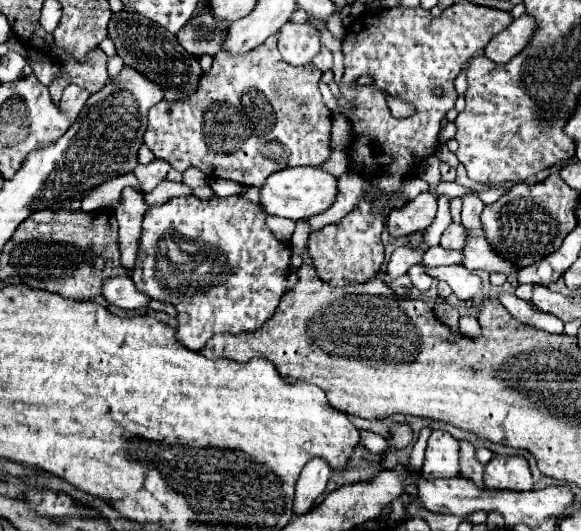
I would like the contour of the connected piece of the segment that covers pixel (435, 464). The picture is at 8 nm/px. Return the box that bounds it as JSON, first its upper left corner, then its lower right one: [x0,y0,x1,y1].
[422,431,460,479]

